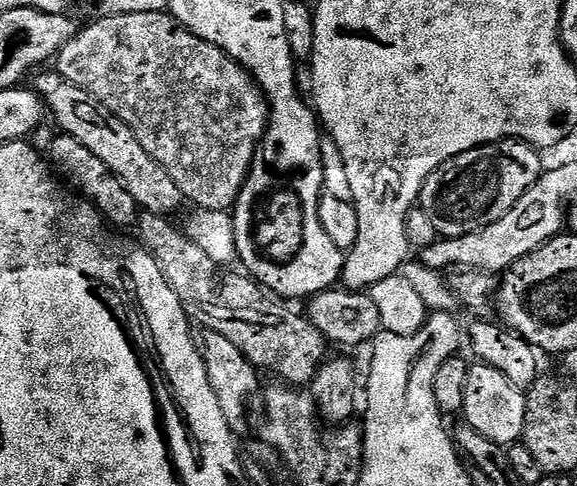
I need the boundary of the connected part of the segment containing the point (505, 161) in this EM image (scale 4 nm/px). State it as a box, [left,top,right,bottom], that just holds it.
[419,141,543,238]

